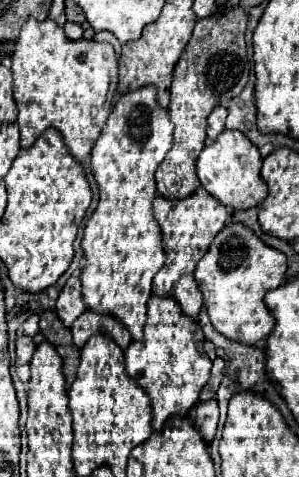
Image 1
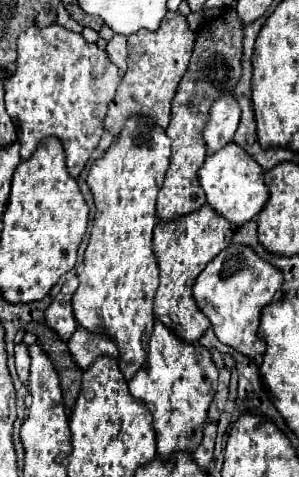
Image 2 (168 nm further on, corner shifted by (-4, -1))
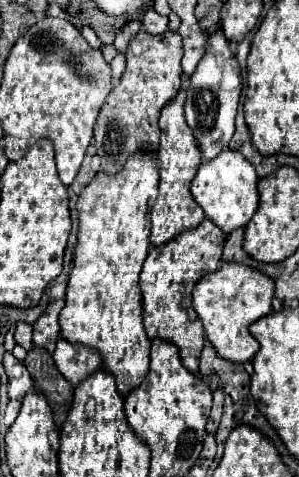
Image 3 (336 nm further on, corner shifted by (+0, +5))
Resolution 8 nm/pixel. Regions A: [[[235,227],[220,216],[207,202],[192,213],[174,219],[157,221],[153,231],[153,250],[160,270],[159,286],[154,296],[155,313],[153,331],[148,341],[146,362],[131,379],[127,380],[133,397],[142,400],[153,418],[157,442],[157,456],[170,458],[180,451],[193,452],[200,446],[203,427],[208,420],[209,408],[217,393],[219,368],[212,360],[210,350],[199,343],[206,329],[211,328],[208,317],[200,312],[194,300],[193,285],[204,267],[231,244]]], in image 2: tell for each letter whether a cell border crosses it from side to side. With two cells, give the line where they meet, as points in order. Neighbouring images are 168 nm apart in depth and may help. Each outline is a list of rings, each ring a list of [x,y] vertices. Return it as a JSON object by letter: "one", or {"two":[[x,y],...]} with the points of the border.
{"A":{"two":[[155,318],[157,317],[185,340],[198,342]]}}

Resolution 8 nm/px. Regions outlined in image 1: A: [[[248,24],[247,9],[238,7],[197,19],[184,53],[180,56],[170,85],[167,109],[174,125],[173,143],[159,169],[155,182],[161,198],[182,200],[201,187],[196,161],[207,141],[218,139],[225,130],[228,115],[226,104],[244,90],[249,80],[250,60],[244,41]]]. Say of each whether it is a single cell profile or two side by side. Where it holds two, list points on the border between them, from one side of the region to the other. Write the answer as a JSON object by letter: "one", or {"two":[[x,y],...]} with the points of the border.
{"A":{"two":[[223,104],[217,105],[207,116],[206,137],[208,139]]}}

